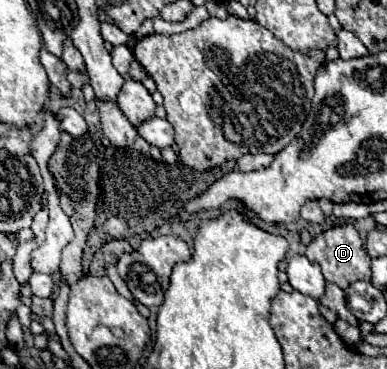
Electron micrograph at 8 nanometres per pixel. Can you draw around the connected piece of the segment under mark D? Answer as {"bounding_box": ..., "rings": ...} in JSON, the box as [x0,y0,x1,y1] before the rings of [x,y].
{"bounding_box":[306,224,370,288],"rings":[[[350,224],[326,230],[320,236],[316,236],[306,248],[306,258],[310,262],[320,264],[324,278],[332,284],[338,284],[340,288],[348,288],[356,280],[368,280],[370,256],[364,252],[364,240],[358,236],[354,226]]]}

